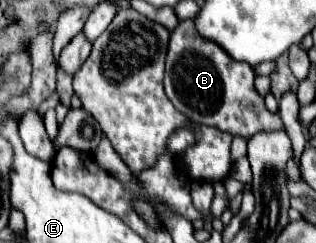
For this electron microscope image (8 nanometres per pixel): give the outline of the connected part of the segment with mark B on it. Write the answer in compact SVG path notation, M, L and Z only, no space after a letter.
M181 21L169 41L167 61L165 61L165 95L189 121L199 125L211 125L231 135L241 135L249 141L259 131L285 131L278 113L265 109L264 98L255 91L255 72L247 63L229 61L217 45L201 41L193 33L193 21Z

